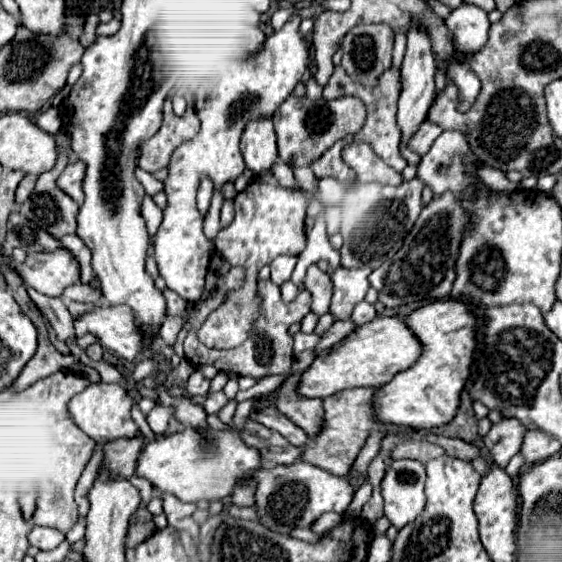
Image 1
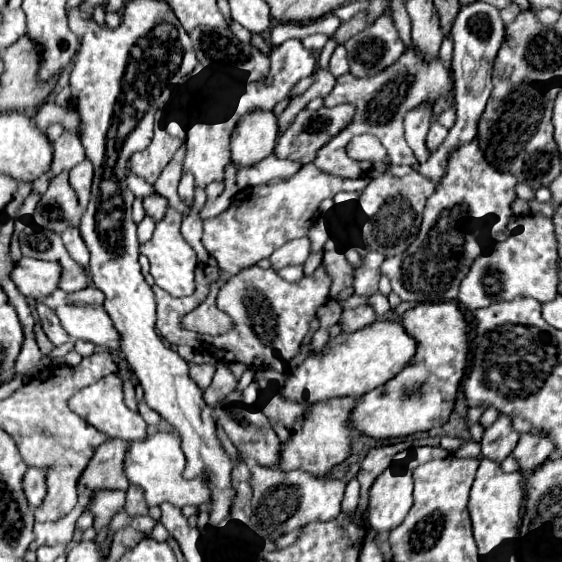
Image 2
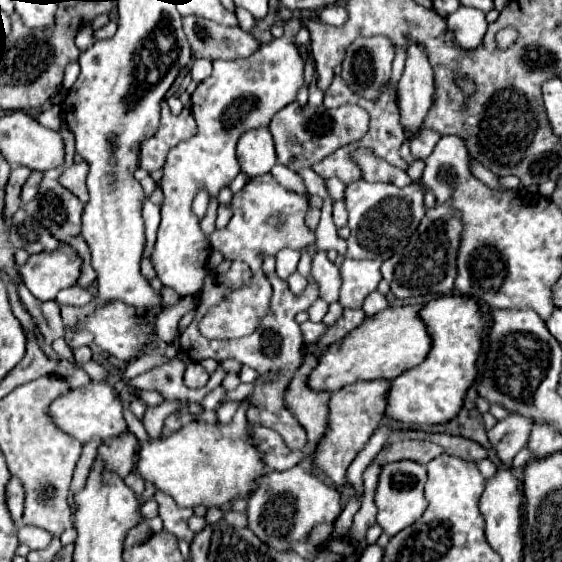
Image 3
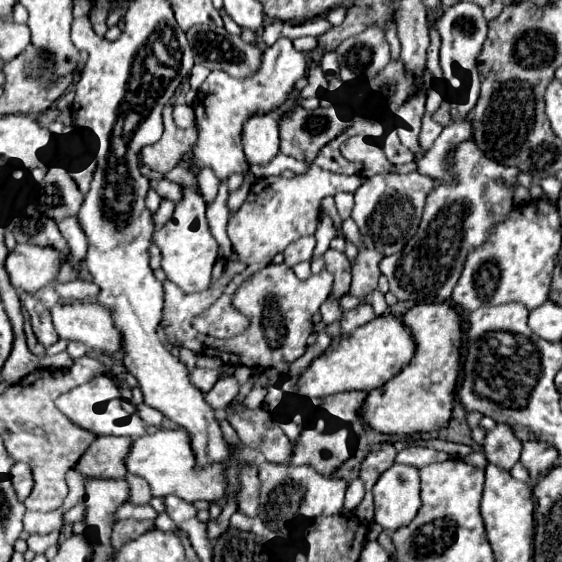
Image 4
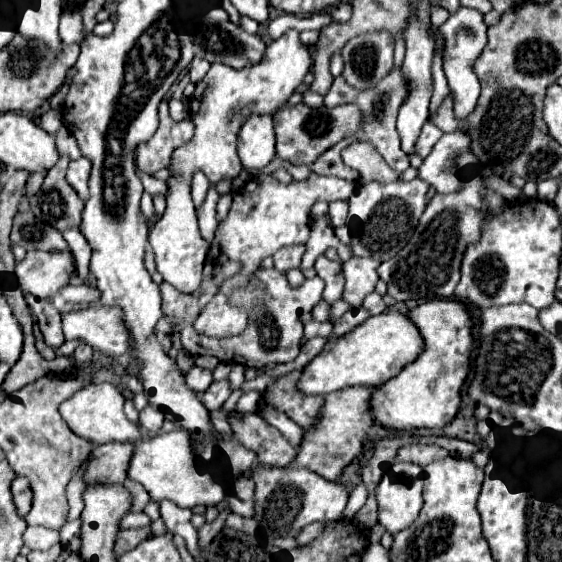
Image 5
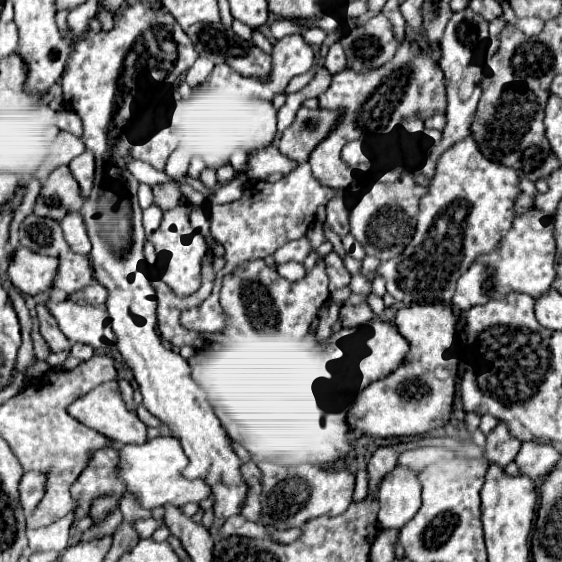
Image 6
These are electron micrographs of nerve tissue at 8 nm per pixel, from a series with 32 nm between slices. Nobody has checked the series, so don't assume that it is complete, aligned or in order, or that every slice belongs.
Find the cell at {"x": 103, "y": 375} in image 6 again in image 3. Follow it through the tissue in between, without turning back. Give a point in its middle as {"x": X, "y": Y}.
{"x": 45, "y": 459}

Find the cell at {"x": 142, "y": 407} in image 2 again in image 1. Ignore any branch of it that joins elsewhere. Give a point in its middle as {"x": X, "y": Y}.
{"x": 157, "y": 421}

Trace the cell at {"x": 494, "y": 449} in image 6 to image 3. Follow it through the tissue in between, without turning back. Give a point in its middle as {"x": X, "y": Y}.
{"x": 510, "y": 436}

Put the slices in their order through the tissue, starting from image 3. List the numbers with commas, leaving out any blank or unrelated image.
3, 1, 5, 4, 2, 6

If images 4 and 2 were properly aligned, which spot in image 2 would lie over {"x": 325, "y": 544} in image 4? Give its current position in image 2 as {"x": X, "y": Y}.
{"x": 321, "y": 551}

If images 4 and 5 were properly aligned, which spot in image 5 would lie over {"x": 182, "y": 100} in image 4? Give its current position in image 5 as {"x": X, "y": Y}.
{"x": 179, "y": 95}

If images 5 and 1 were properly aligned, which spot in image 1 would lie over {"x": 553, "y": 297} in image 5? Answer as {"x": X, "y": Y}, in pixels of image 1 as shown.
{"x": 554, "y": 293}

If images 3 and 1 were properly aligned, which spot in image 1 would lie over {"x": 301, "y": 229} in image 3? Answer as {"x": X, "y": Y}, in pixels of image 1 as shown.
{"x": 297, "y": 236}

